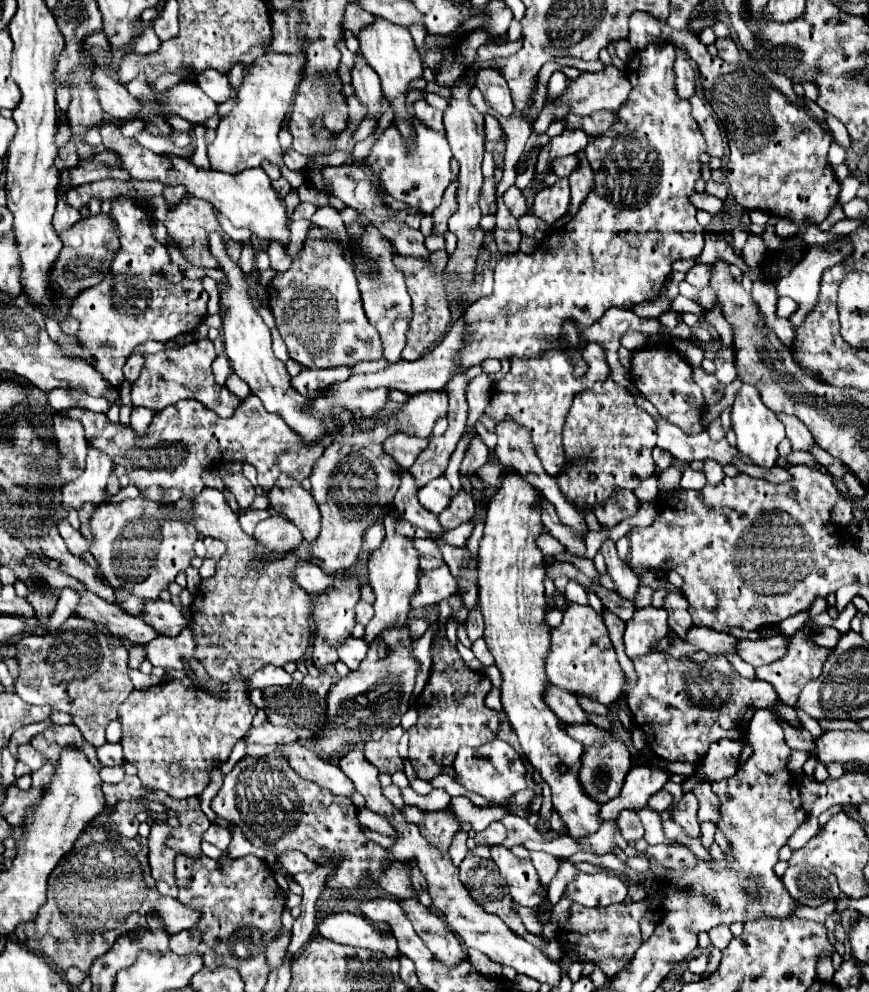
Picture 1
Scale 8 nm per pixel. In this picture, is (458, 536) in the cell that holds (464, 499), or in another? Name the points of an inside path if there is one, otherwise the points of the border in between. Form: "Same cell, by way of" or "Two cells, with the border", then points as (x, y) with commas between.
Two cells, with the border (445, 530), (452, 530), (459, 527), (459, 525), (462, 523), (471, 522)

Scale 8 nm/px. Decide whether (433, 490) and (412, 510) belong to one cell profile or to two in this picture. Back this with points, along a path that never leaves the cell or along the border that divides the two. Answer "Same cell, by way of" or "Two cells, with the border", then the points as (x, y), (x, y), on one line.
Two cells, with the border (419, 488), (417, 494), (418, 501), (420, 501), (420, 503), (426, 509), (428, 509), (429, 512), (439, 514)

